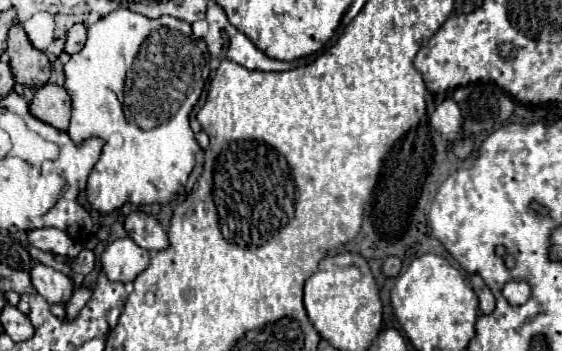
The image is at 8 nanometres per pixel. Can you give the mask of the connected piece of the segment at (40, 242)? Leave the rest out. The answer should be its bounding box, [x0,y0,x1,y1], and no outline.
[27,228,79,258]

